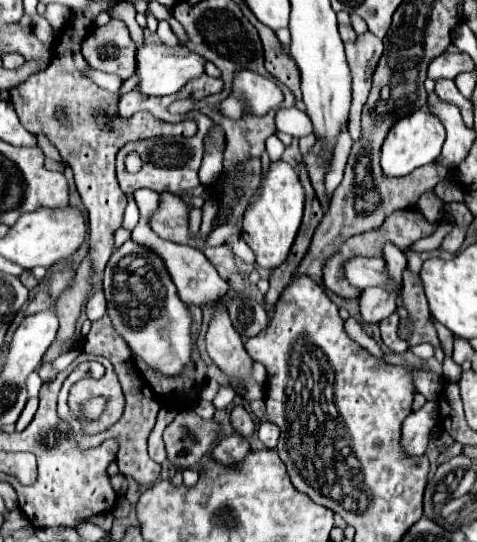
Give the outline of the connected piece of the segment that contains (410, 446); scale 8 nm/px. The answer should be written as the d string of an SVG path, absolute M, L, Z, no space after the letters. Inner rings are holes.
M427 402L421 410L411 412L403 422L403 448L411 456L423 456L431 438L431 428L437 424L439 404Z

